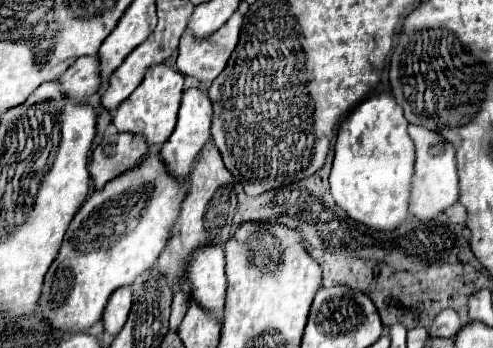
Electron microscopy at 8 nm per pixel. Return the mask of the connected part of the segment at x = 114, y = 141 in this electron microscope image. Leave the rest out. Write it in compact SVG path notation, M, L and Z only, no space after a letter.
M115 133L103 137L103 141L95 147L89 163L89 173L95 181L95 189L103 189L107 181L137 165L147 151L149 145L141 135Z

